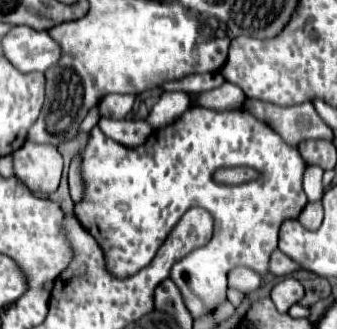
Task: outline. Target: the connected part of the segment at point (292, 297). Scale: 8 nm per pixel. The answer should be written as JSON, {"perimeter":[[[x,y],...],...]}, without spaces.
{"perimeter":[[[287,277],[287,279],[279,281],[279,283],[273,287],[273,291],[271,291],[271,299],[273,299],[275,307],[277,307],[281,313],[287,313],[287,309],[289,309],[293,303],[297,303],[303,295],[305,295],[303,285],[301,285],[297,279],[293,279],[293,277]]]}

